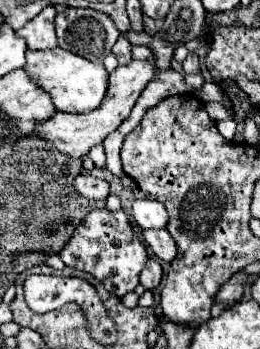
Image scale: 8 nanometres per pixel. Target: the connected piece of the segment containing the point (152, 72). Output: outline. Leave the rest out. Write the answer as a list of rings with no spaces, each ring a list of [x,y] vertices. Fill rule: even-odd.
[[[133,59],[129,65],[119,65],[111,75],[109,75],[109,89],[107,95],[101,103],[101,107],[97,107],[95,111],[83,113],[83,115],[71,115],[71,113],[61,113],[57,111],[49,121],[45,121],[45,125],[41,125],[33,135],[39,135],[43,139],[49,139],[55,143],[55,147],[73,157],[73,159],[81,159],[89,153],[89,149],[97,143],[103,143],[103,139],[115,131],[131,113],[133,105],[137,103],[141,91],[147,87],[149,81],[153,81],[157,75],[157,69],[153,63],[149,61],[137,61]]]

